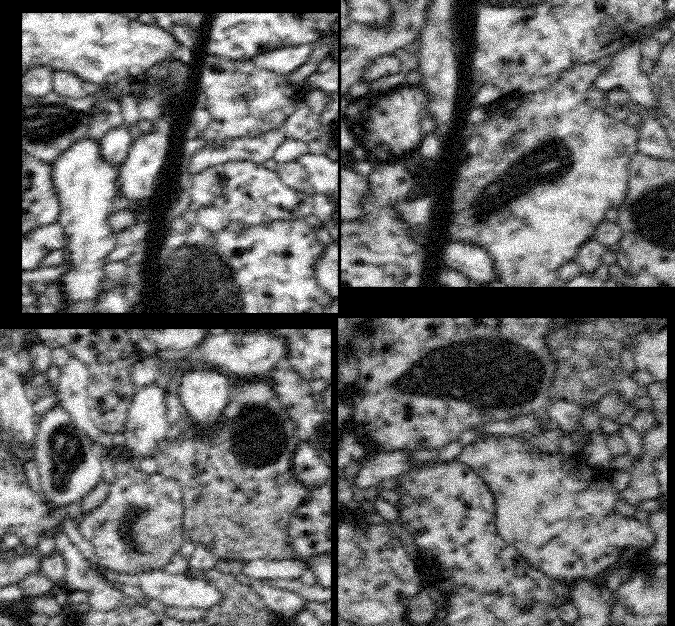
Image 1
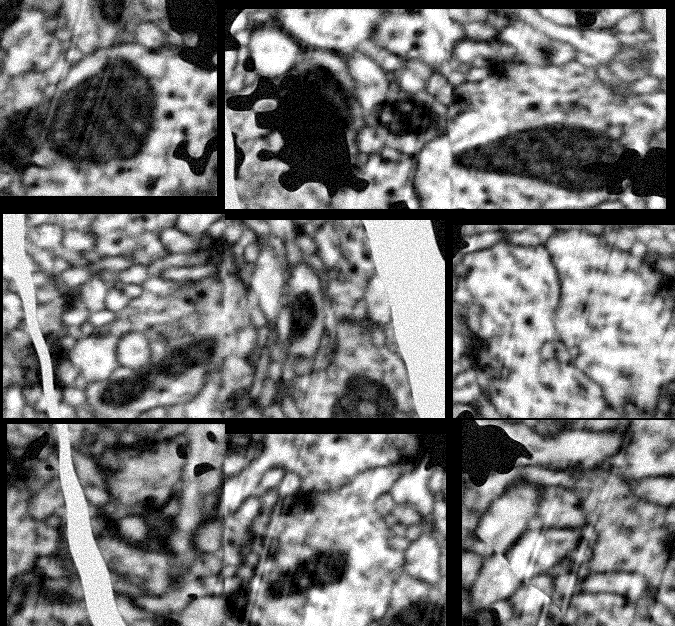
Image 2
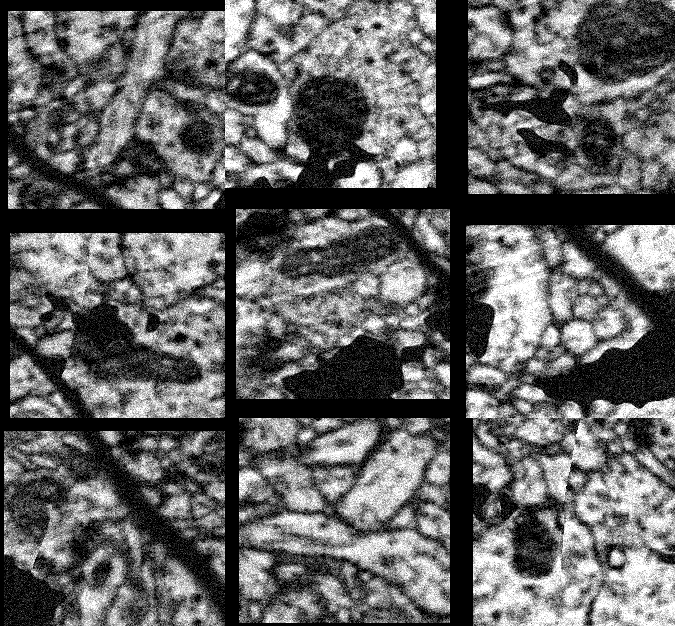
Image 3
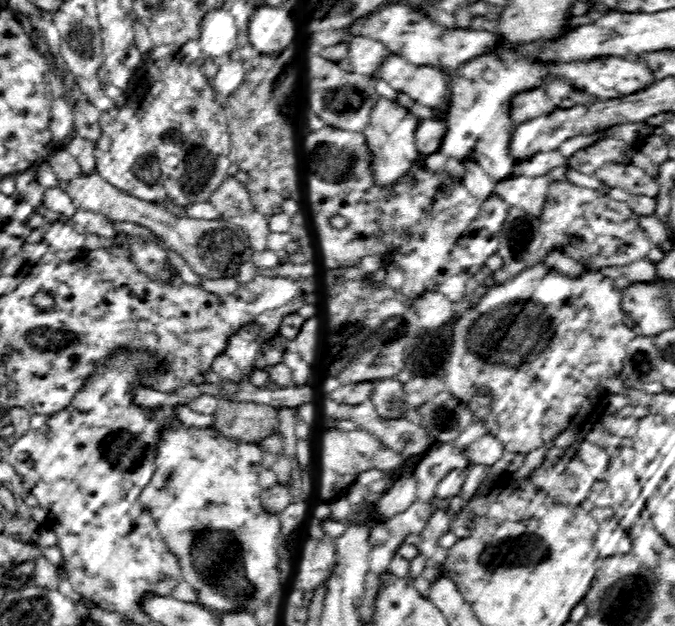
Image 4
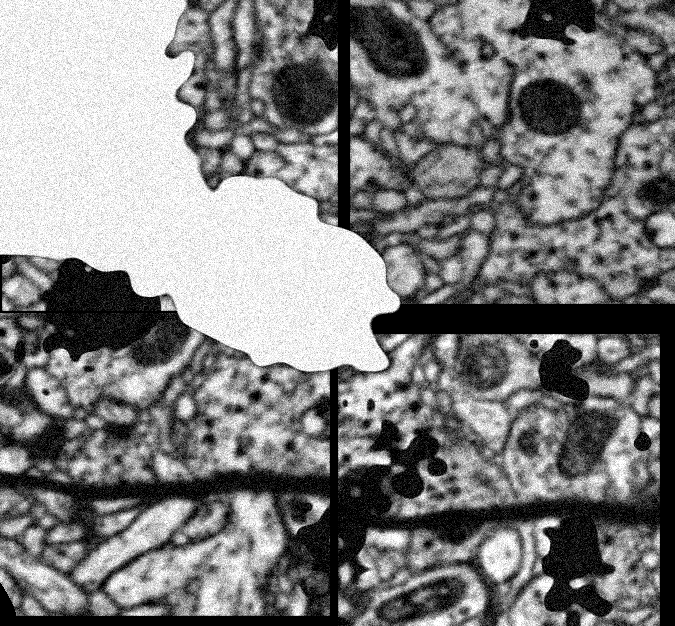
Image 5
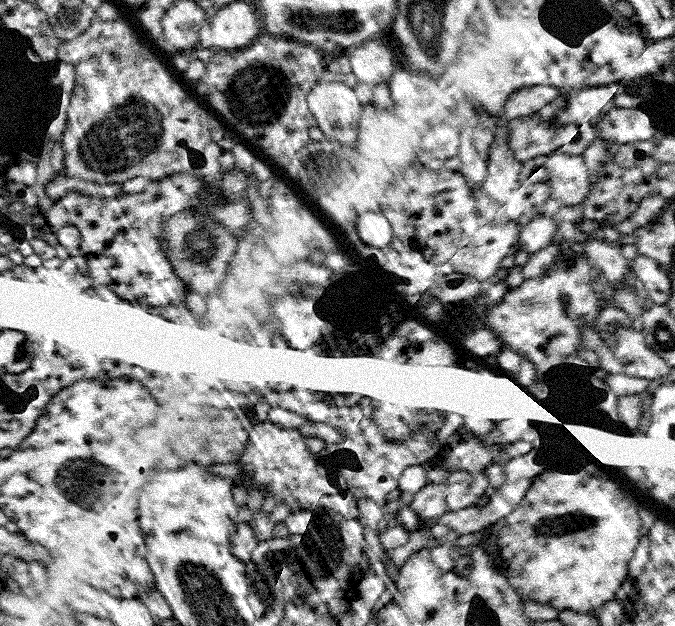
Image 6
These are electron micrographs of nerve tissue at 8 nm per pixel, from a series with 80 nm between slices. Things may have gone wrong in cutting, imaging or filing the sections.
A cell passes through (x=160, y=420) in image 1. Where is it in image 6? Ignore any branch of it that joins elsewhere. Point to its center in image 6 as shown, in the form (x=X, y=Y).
(x=183, y=24)

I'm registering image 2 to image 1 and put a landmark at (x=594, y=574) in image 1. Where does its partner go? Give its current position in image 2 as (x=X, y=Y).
(x=639, y=381)

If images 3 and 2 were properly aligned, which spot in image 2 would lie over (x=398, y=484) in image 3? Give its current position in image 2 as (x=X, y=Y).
(x=494, y=517)

